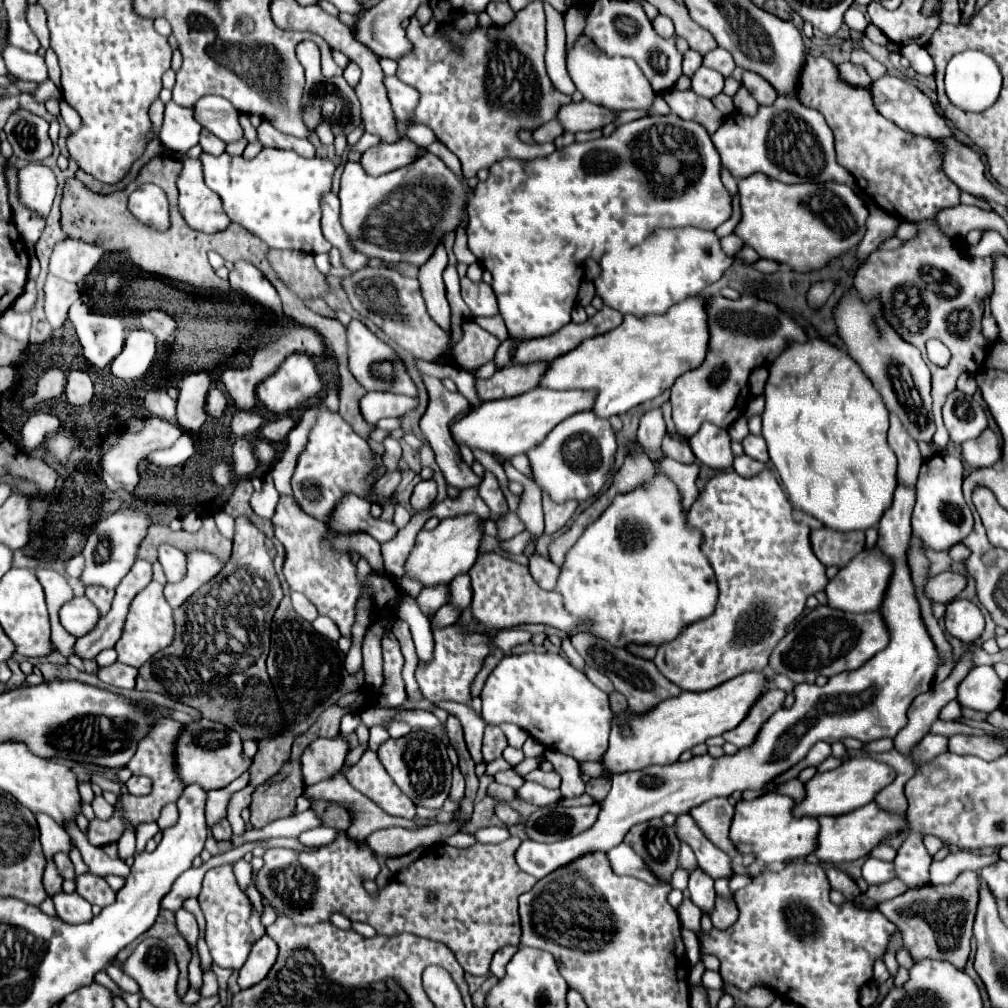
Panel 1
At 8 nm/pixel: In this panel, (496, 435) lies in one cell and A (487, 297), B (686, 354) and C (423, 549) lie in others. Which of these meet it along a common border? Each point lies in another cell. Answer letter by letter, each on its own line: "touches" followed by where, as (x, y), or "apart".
A: apart
B: touches (571, 389)
C: apart

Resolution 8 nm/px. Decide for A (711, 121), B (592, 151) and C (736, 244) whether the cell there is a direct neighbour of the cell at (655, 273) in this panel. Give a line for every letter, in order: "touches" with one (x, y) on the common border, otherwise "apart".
A: apart
B: touches (684, 227)
C: touches (723, 251)

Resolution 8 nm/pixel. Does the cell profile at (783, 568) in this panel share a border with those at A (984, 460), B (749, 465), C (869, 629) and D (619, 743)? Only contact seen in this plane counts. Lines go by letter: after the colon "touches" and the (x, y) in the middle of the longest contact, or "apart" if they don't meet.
A: apart
B: touches (744, 476)
C: touches (782, 638)
D: touches (724, 682)

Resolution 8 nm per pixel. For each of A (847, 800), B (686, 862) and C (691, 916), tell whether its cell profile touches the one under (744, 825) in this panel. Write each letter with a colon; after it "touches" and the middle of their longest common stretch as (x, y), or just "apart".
A: touches (800, 815)
B: apart
C: apart

